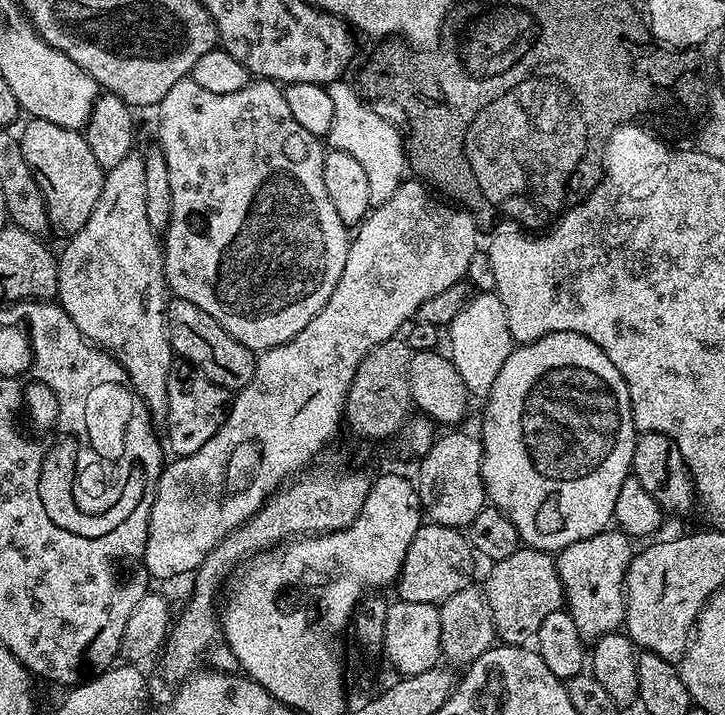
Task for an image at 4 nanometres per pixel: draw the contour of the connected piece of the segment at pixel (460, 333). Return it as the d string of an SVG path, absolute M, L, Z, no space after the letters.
M494 292L473 295L448 325L448 331L451 348L448 354L462 380L466 382L469 395L486 398L514 347L505 307Z

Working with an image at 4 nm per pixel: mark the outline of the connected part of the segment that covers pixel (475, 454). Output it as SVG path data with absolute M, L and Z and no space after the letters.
M448 430L437 435L430 450L419 457L420 473L414 476L416 493L420 495L423 515L433 524L467 529L486 507L484 483L482 482L483 443L468 432Z

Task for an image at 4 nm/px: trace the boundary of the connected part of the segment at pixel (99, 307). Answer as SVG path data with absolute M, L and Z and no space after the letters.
M134 150L130 154L126 154L126 158L122 158L122 162L118 162L118 166L107 169L104 185L102 186L102 194L98 198L98 202L94 202L94 210L90 210L90 218L86 218L86 226L82 226L80 232L73 234L67 243L68 245L65 246L64 253L59 253L56 265L56 273L58 274L56 296L58 297L60 307L66 310L66 314L70 314L74 326L78 326L78 330L88 339L90 344L103 348L105 352L110 353L123 366L128 375L129 384L143 398L145 406L148 407L153 417L163 417L168 411L166 382L174 363L174 353L172 351L172 343L168 337L168 322L166 319L170 289L168 287L168 280L164 276L164 250L161 237L153 230L150 226L150 221L146 218L146 162L139 151Z

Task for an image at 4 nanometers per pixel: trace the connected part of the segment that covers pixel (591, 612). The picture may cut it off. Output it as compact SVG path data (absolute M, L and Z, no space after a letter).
M605 530L590 538L582 538L582 542L570 542L570 546L555 553L566 611L585 641L595 642L599 636L621 631L626 607L624 575L634 555L632 544L625 532Z

